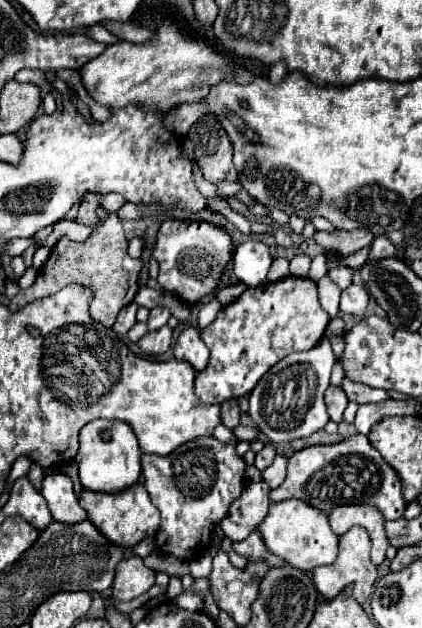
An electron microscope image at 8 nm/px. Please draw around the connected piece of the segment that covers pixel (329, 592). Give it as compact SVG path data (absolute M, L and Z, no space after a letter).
M353 527L349 529L345 535L339 537L339 555L331 565L323 565L313 569L313 581L317 591L325 597L325 599L335 599L347 585L355 585L355 593L357 593L357 601L363 605L367 601L367 597L373 591L375 579L377 579L377 567L371 563L369 559L369 535L365 529L361 527Z

